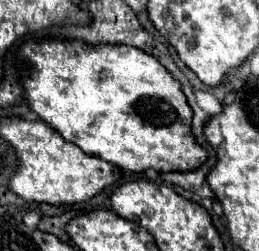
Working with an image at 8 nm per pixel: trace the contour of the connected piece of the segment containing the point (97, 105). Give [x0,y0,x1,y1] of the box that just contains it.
[16,38,206,172]

